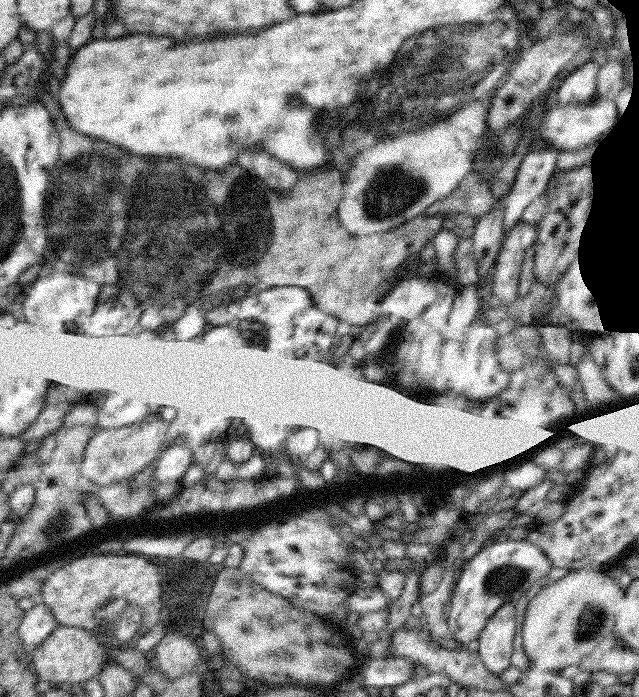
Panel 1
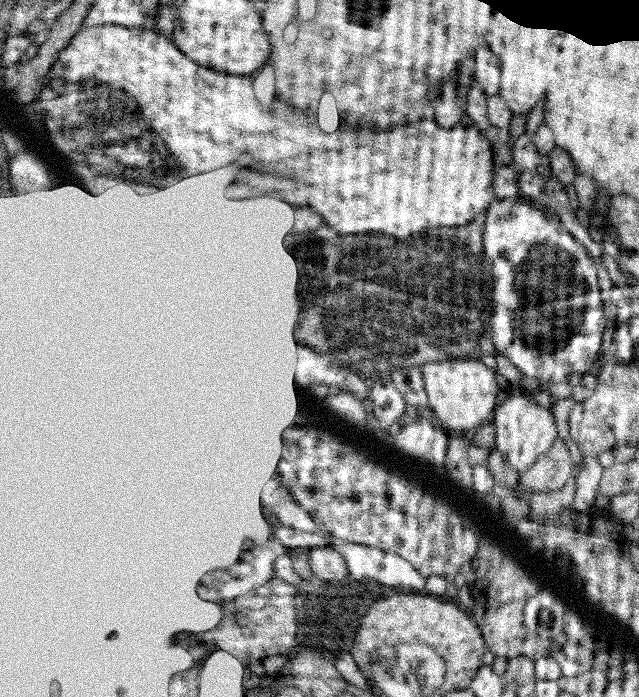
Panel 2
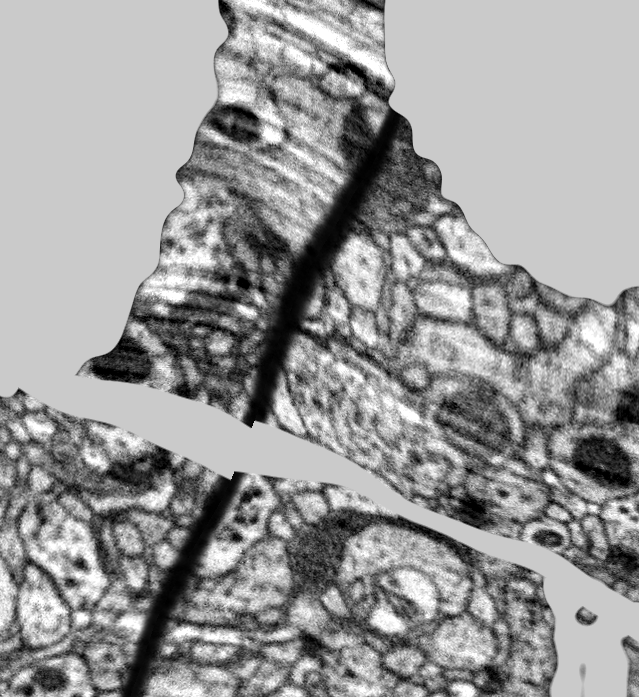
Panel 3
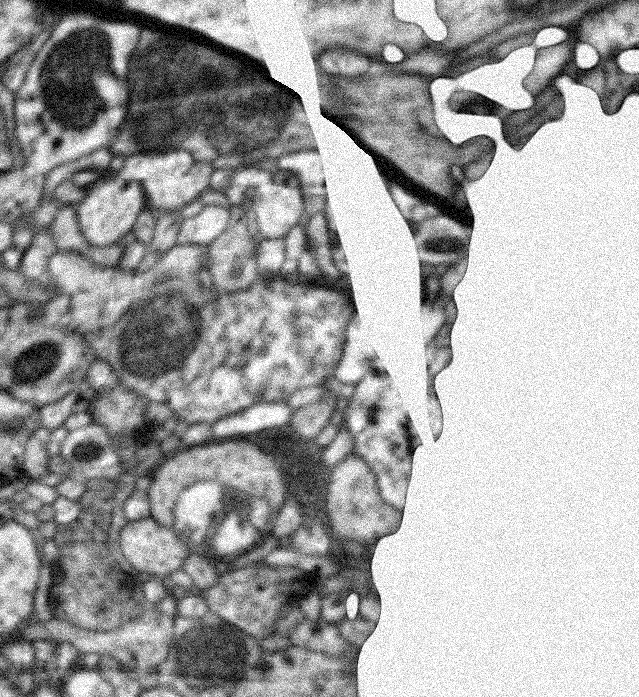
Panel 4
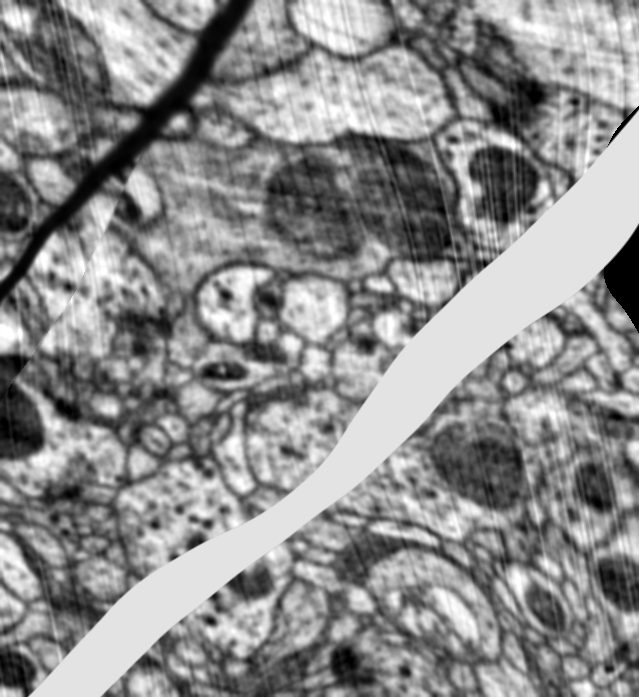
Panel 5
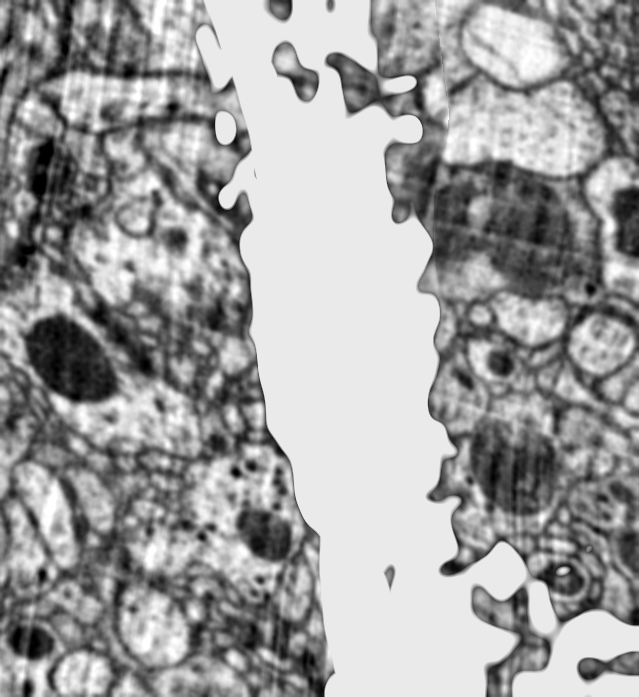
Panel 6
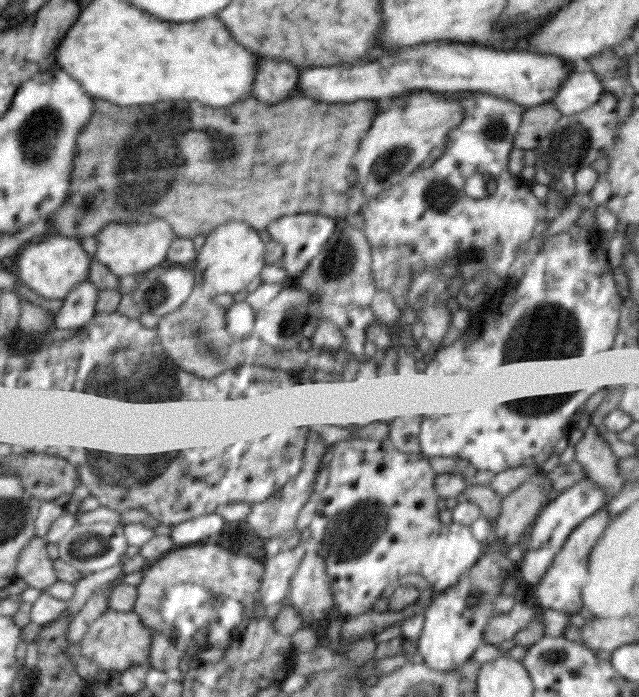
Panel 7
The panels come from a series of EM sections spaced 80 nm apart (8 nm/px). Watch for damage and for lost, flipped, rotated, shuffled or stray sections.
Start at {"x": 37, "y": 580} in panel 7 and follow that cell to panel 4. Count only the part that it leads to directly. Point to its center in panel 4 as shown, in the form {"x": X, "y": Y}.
{"x": 37, "y": 467}

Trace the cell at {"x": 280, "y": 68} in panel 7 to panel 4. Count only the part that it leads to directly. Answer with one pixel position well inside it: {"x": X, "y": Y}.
{"x": 336, "y": 62}

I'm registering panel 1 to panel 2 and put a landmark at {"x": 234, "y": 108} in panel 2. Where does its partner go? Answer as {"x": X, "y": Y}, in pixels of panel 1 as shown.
{"x": 312, "y": 46}

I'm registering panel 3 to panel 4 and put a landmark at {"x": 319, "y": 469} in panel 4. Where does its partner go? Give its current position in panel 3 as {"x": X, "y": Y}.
{"x": 304, "y": 548}

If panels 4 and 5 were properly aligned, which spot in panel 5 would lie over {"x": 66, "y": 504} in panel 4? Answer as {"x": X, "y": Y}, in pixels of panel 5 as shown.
{"x": 582, "y": 686}

